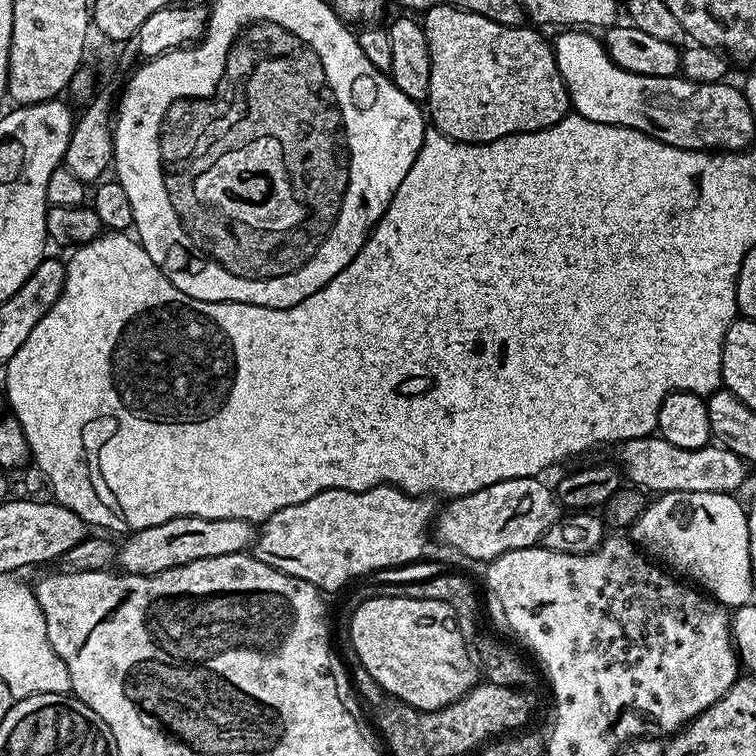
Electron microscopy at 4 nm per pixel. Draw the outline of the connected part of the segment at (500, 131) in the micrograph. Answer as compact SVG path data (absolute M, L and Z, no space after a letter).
M434 6L429 12L423 13L422 23L430 50L430 90L426 101L426 116L431 127L437 128L442 134L446 134L452 140L460 140L464 144L489 144L491 140L497 140L503 136L512 136L515 132L537 132L543 128L549 128L558 123L562 117L569 115L568 91L564 85L562 74L556 65L556 53L553 45L549 41L547 44L536 33L539 31L535 27L511 28L510 26L502 26L498 22L490 22L490 18L482 18L482 14L463 12L450 6Z

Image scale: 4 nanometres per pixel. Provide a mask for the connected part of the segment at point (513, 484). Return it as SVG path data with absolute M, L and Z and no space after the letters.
M535 475L494 480L490 486L475 488L465 496L454 496L434 520L434 536L472 560L487 562L510 550L535 548L562 515L562 505L551 487Z

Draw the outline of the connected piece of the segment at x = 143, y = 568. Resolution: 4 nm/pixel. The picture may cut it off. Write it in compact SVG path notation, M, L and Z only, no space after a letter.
M181 514L178 518L161 520L149 528L135 529L125 544L119 545L115 563L119 571L129 576L153 576L198 558L218 558L222 554L238 554L251 549L257 529L251 520L238 518L198 518L195 514Z

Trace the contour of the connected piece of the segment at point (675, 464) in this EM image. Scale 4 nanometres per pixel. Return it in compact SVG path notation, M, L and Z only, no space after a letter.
M653 434L625 440L619 445L619 448L618 464L627 483L629 480L632 483L629 485L635 486L645 493L727 492L736 494L739 493L739 488L743 486L744 479L748 476L746 470L748 468L744 459L723 446L682 450L682 446L674 446L674 442L666 442L660 435Z

